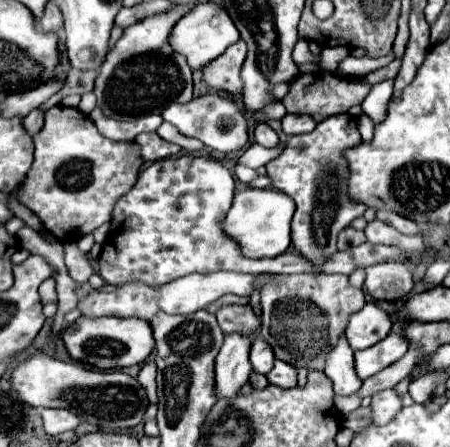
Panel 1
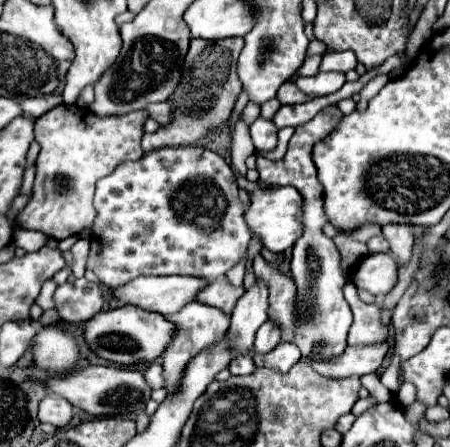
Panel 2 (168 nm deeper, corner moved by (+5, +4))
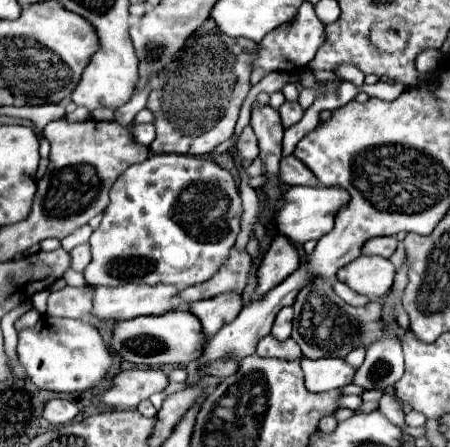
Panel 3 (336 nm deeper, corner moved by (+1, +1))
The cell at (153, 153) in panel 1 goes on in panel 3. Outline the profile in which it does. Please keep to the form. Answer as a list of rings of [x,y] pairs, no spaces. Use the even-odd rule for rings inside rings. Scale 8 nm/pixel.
[[[207,18],[175,58],[157,72],[157,88],[151,90],[147,110],[153,112],[157,138],[149,146],[155,154],[205,156],[221,142],[233,136],[241,104],[251,90],[251,64],[257,58],[257,42],[247,38],[229,38]],[[227,88],[227,90],[209,90]]]

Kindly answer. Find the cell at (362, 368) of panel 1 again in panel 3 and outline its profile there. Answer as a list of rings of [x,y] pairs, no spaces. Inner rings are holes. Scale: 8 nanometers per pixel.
[[[301,358],[305,388],[309,392],[327,392],[351,384],[355,370],[349,368],[341,358]]]

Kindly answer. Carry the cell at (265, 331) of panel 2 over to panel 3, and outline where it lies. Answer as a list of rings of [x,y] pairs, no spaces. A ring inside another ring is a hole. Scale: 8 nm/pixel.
[[[281,308],[275,318],[271,334],[277,340],[287,340],[291,336],[291,320],[293,320],[293,308]]]

